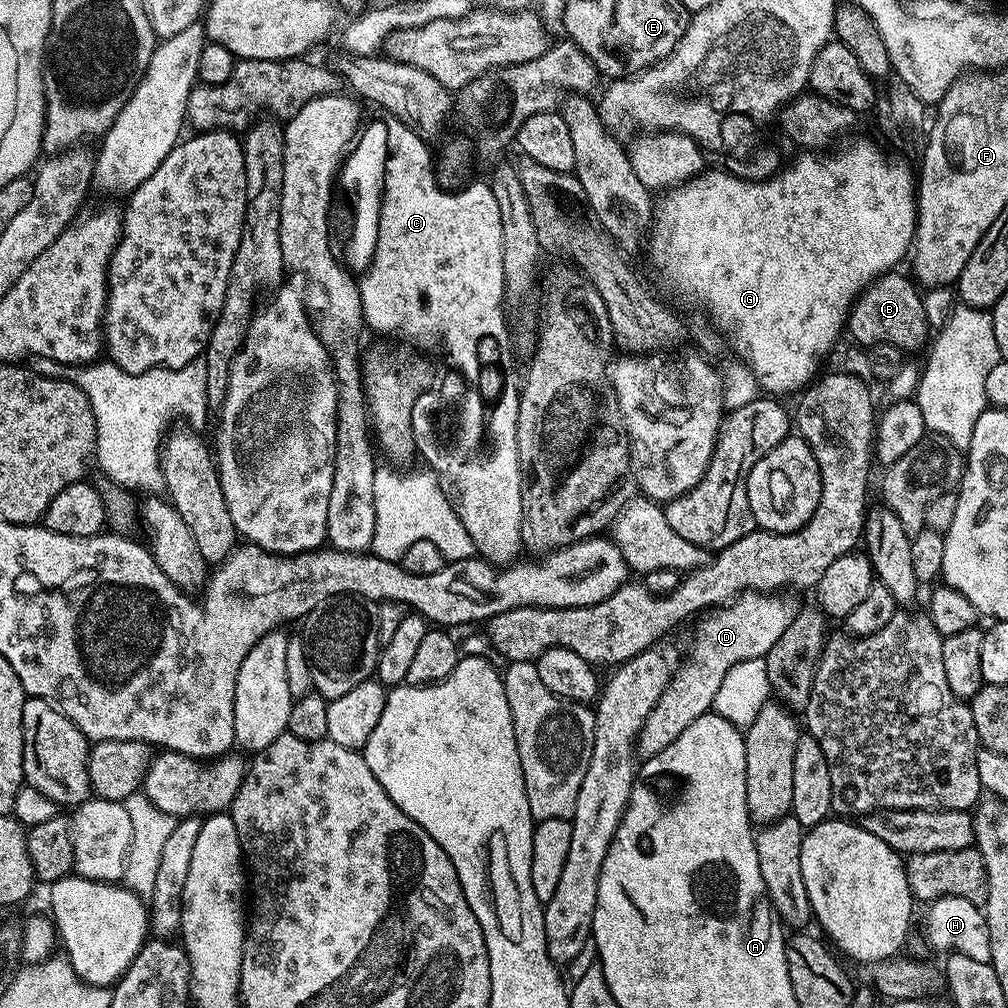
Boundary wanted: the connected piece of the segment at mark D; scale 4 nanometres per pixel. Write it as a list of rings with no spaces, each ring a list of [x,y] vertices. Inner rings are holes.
[[[749,590],[735,602],[717,607],[703,617],[705,620],[696,632],[696,641],[692,644],[688,661],[677,672],[675,669],[671,673],[667,693],[657,702],[656,708],[649,714],[643,730],[640,731],[638,752],[641,757],[658,755],[685,728],[705,715],[715,705],[718,690],[735,664],[743,660],[761,659],[770,650],[770,646],[774,646],[775,635],[763,636],[760,633],[770,631],[772,624],[781,623],[779,614],[772,612],[772,604],[768,600],[771,599]]]

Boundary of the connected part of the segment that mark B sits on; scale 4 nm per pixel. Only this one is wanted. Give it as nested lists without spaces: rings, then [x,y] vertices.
[[[885,274],[875,282],[868,285],[863,292],[856,298],[856,303],[852,309],[848,311],[848,319],[846,321],[846,332],[853,336],[860,344],[880,344],[885,340],[886,345],[893,349],[898,348],[920,348],[929,343],[930,325],[926,315],[926,304],[920,301],[920,296],[914,289],[908,288],[908,284],[902,277],[897,274]]]

